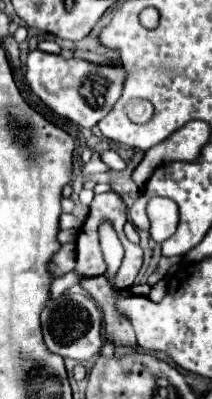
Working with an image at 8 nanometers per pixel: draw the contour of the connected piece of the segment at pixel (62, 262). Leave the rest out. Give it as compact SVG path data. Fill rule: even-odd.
M62 245L60 247L60 259L52 259L52 273L56 277L72 271L76 265L76 245Z

